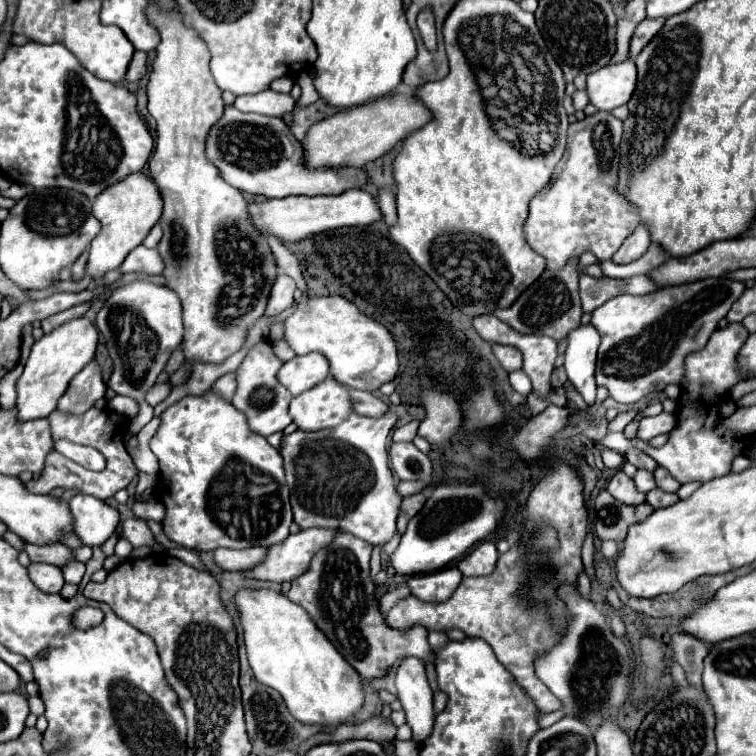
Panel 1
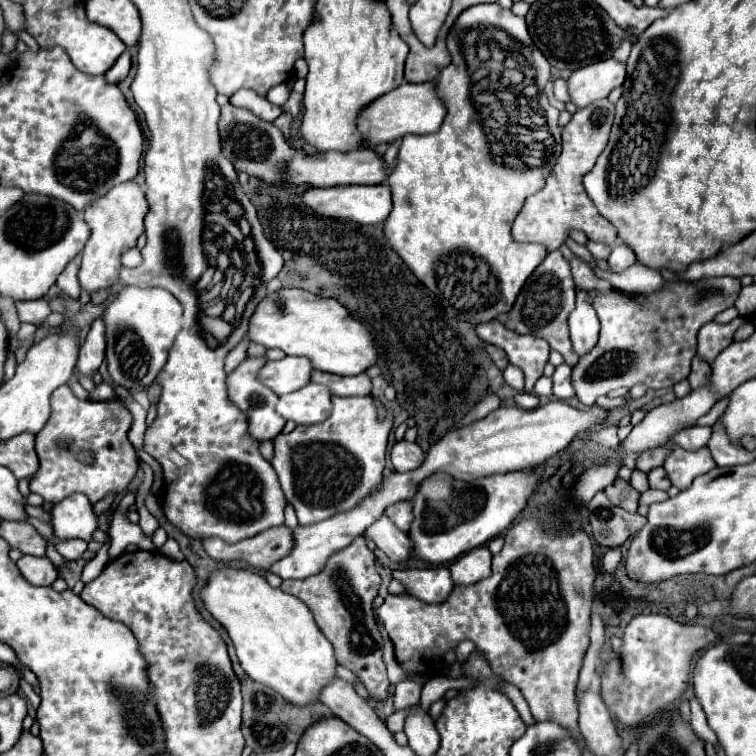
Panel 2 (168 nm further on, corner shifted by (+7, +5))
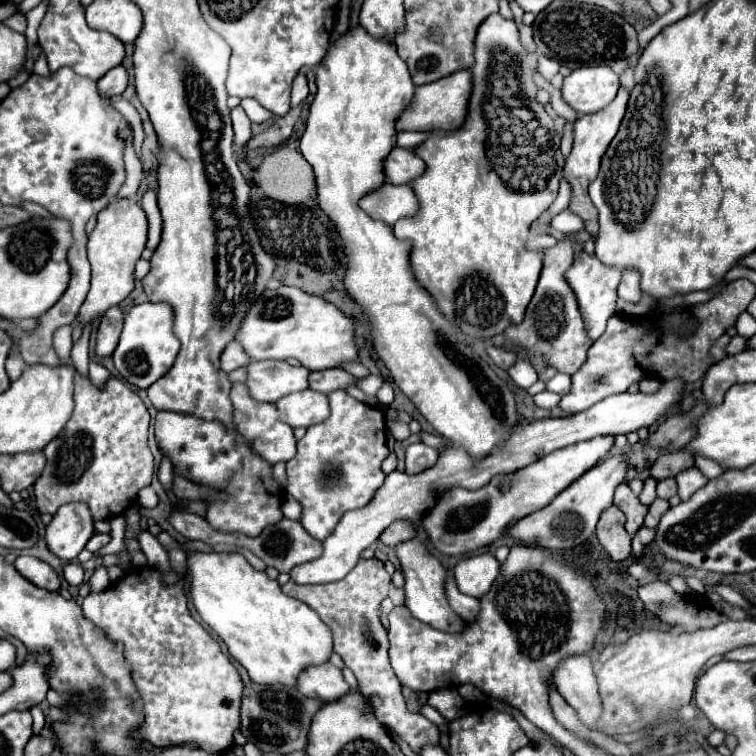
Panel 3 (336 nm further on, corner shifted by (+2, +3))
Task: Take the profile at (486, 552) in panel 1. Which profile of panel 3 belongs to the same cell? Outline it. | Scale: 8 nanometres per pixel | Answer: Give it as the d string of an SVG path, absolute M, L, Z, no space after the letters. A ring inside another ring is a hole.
M484 553L462 559L454 569L454 579L460 593L480 599L480 595L488 593L488 589L492 587L498 569L500 563L496 561L496 557L492 553Z

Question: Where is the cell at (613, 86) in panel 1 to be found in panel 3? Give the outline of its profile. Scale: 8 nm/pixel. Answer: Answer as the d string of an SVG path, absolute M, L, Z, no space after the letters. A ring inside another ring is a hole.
M580 67L564 79L562 99L578 115L596 113L616 97L618 87L620 79L610 67Z

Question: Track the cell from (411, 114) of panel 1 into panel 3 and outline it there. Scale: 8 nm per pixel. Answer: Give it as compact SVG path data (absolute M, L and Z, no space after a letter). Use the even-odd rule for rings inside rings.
M456 71L440 81L416 87L416 93L412 97L412 105L408 109L404 109L404 113L400 115L400 121L396 121L396 125L394 125L396 133L402 133L402 131L430 133L430 131L458 129L466 117L470 91L472 91L472 73L470 71Z

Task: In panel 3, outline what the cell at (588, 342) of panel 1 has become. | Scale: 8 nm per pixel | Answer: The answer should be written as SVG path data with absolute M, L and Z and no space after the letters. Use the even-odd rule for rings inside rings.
M580 253L580 257L566 273L566 281L570 283L570 287L578 297L580 313L584 319L584 331L592 341L596 341L604 333L606 321L616 313L616 287L620 283L620 273L622 273L620 269L604 265L596 255L588 253Z

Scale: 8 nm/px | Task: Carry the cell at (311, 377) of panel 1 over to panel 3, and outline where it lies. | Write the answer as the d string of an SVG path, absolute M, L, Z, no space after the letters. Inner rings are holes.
M252 361L248 365L246 385L254 399L276 403L280 397L286 397L308 387L310 371L302 365L288 365L286 361Z

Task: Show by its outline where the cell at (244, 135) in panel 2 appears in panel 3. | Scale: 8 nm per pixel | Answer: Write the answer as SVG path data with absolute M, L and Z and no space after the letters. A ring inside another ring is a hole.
M394 147L384 159L384 179L392 185L410 183L424 171L424 161L412 153L412 149Z

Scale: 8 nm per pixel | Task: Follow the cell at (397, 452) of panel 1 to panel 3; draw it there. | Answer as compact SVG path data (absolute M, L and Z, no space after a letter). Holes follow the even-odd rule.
M412 443L406 447L406 473L420 473L428 467L432 467L438 459L438 451L424 445L424 443Z

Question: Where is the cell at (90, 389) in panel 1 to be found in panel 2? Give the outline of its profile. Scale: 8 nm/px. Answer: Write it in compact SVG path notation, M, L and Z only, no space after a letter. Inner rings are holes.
M97 317L91 325L91 331L85 337L81 351L79 351L77 369L83 375L91 377L103 363L103 357L105 357L105 323L103 323L103 317Z

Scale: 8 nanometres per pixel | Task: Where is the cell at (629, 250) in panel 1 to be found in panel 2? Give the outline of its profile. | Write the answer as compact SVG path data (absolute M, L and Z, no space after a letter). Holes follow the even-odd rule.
M617 245L617 247L613 247L613 251L611 251L611 255L609 255L607 261L609 261L609 269L611 269L613 273L623 273L623 271L625 271L627 267L631 267L637 259L635 259L635 255L633 255L631 249Z

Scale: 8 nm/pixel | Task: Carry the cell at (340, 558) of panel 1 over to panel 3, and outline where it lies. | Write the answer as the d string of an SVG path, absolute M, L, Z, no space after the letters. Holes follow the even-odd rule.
M376 557L360 559L356 567L340 581L326 583L326 585L298 585L288 581L282 585L282 591L294 599L304 601L310 605L320 619L330 627L334 633L334 651L342 657L346 667L356 675L360 693L370 701L376 719L382 725L390 725L410 747L414 753L426 743L438 743L438 727L428 721L424 715L410 713L406 709L402 697L402 685L394 675L390 661L388 661L388 633L380 623L378 607L384 597L388 597L390 575L384 569L384 563Z

